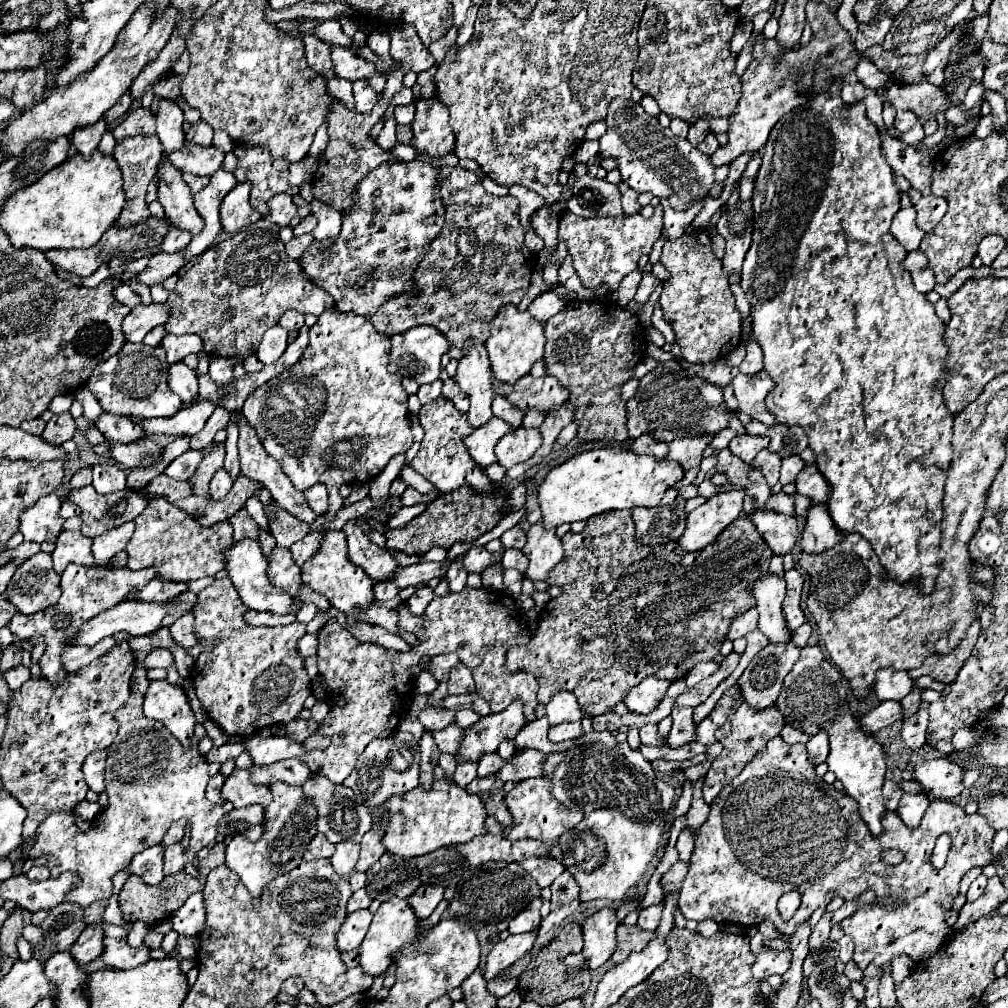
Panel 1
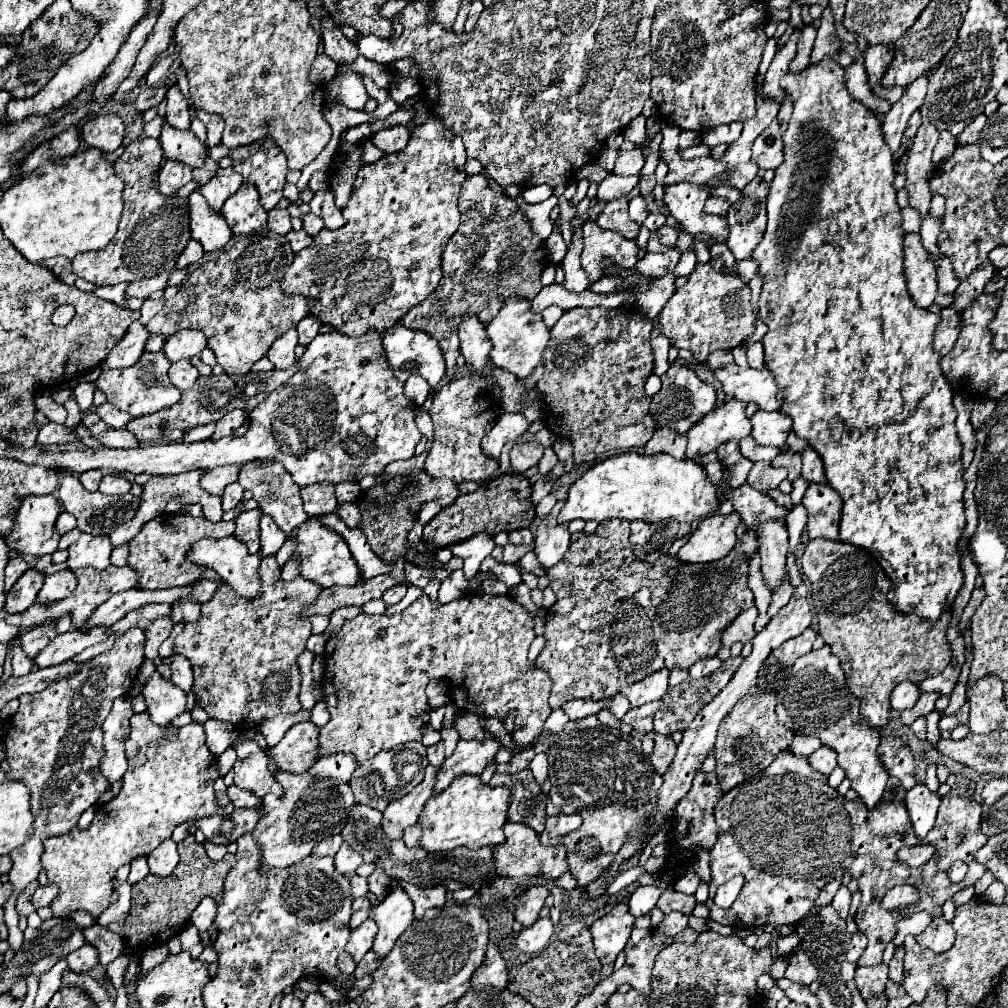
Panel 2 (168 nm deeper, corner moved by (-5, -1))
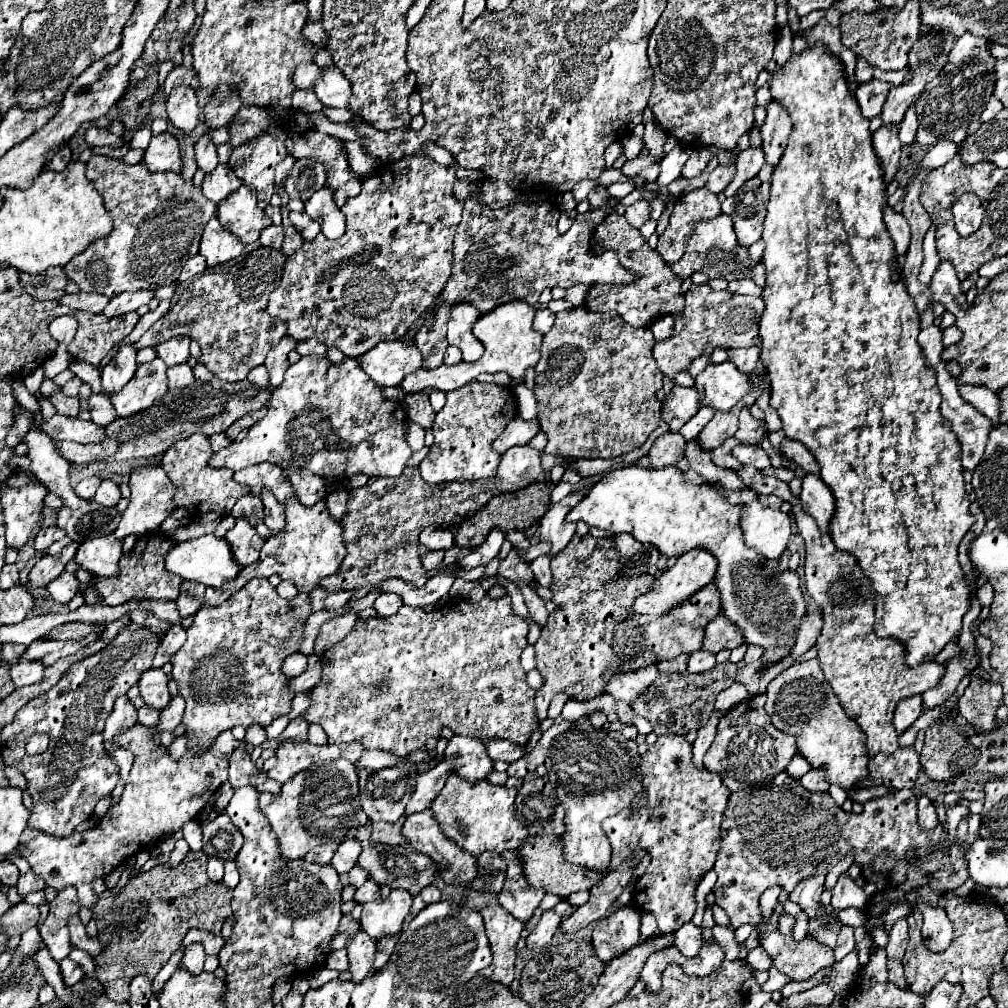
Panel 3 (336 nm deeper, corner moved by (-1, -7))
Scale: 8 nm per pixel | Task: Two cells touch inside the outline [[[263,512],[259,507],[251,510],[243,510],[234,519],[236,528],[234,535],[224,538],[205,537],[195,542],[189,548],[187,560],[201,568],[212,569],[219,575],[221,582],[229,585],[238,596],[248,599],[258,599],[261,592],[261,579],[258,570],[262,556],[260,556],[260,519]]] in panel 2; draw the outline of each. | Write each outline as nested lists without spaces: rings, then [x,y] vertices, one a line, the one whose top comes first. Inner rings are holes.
[[[259,507],[251,510],[243,510],[242,513],[234,519],[236,528],[234,537],[242,541],[249,553],[252,555],[260,554],[260,519],[263,512]]]
[[[234,535],[224,538],[205,537],[195,542],[187,553],[188,561],[201,568],[212,569],[219,575],[221,582],[229,585],[238,596],[248,599],[258,599],[261,592],[261,579],[258,577],[261,559],[260,554],[249,553],[245,544]]]

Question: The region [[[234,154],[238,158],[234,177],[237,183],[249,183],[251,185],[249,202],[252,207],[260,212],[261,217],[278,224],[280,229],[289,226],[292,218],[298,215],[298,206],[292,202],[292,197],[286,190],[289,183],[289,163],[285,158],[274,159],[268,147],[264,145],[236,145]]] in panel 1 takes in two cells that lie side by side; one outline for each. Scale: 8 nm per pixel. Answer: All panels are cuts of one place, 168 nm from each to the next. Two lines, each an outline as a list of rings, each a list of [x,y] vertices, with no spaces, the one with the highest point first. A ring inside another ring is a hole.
[[[236,145],[234,154],[238,158],[238,166],[233,173],[237,183],[245,182],[251,185],[249,202],[260,212],[261,217],[266,217],[269,212],[269,200],[276,194],[286,192],[290,186],[288,161],[285,158],[274,159],[269,148],[264,145]]]
[[[288,192],[276,194],[269,200],[269,212],[265,219],[270,220],[273,224],[278,224],[280,229],[289,226],[292,218],[298,215],[298,206],[292,202],[293,196]]]

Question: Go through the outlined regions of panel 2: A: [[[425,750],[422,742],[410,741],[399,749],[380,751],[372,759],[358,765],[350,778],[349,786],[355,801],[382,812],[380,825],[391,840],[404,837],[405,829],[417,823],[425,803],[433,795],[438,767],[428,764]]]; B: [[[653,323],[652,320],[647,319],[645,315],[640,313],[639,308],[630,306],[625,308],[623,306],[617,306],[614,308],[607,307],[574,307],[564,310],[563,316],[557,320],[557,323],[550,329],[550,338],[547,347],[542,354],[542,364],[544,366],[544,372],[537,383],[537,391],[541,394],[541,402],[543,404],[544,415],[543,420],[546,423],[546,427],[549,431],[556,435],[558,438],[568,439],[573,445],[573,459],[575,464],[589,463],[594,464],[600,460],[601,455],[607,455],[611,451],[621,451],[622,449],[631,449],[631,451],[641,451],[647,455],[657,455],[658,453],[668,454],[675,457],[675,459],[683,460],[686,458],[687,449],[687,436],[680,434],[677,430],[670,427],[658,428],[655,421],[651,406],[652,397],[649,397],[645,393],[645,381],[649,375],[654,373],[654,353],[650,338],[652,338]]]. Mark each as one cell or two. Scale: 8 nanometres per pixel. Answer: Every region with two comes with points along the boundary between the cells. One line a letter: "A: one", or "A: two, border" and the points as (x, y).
A: two, border (428, 764), (424, 769), (423, 778), (411, 790), (393, 800), (381, 811)
B: two, border (657, 427), (649, 439), (641, 449)

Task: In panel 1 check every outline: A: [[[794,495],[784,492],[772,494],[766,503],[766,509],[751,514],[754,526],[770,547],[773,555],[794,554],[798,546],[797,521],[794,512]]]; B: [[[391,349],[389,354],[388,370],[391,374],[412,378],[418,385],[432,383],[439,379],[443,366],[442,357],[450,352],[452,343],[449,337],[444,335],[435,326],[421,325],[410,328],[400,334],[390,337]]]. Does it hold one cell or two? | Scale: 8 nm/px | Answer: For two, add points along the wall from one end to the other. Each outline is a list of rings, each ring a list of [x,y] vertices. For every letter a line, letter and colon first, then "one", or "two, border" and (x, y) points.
A: two, border (766, 509), (780, 513), (793, 516)
B: one

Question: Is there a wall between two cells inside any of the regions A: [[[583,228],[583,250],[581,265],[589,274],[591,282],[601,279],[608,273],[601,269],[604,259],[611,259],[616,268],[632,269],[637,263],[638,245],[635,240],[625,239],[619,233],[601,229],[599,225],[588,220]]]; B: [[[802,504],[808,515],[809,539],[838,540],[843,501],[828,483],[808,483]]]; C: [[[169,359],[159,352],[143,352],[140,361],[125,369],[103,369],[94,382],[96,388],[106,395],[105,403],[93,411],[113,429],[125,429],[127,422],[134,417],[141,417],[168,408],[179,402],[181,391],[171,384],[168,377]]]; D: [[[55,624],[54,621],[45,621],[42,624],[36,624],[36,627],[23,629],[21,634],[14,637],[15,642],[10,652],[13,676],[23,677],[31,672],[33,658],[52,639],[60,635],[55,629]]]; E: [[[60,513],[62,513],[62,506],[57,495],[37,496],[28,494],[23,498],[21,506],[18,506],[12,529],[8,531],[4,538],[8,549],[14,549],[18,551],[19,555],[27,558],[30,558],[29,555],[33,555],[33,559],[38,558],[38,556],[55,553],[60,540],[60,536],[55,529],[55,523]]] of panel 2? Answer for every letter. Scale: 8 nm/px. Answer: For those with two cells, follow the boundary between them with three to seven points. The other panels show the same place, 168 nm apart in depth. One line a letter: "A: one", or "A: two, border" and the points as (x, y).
A: one
B: one
C: two, border (106, 401), (111, 402), (132, 417)
D: two, border (20, 634), (19, 644), (32, 659)
E: one

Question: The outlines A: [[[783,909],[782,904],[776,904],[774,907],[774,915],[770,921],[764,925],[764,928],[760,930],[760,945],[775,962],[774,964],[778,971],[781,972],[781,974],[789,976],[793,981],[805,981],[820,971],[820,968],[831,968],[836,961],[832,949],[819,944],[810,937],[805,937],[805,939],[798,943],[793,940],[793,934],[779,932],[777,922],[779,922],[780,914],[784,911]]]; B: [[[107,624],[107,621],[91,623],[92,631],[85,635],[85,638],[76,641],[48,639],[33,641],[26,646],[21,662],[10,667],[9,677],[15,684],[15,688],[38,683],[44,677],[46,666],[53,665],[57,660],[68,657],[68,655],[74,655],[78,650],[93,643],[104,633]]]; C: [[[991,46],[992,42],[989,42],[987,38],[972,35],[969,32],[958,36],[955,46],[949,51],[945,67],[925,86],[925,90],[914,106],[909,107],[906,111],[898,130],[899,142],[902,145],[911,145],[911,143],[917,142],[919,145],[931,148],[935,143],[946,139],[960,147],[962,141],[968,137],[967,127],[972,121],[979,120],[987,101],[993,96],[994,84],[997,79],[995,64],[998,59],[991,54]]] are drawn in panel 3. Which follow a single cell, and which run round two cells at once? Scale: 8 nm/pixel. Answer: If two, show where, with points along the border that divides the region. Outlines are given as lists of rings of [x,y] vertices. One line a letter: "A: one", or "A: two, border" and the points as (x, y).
A: one
B: two, border (22, 660), (37, 659), (46, 665)
C: two, border (914, 106), (918, 123), (914, 136), (915, 141)

